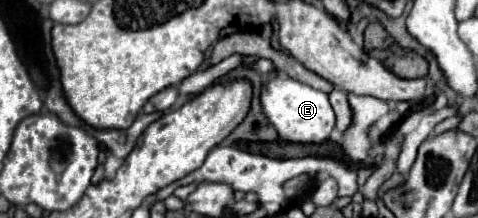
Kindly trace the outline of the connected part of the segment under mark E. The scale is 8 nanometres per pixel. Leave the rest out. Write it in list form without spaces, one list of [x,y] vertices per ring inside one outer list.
[[[275,76],[261,84],[261,112],[269,120],[269,124],[277,130],[281,140],[287,142],[313,142],[321,144],[329,138],[333,126],[335,126],[335,114],[329,106],[329,98],[325,92],[315,90],[299,80],[293,80],[289,76]]]

